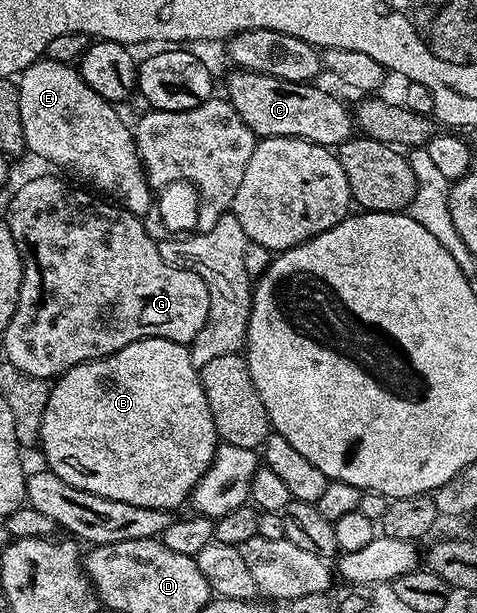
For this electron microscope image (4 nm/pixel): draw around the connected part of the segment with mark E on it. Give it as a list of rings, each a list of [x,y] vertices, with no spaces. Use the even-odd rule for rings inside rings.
[[[41,59],[19,74],[18,84],[22,131],[29,154],[32,152],[34,156],[41,157],[52,165],[61,165],[62,168],[69,169],[74,176],[89,181],[93,185],[91,188],[97,194],[111,199],[129,213],[143,215],[153,207],[154,190],[144,175],[144,167],[140,162],[140,155],[136,150],[136,139],[129,122],[127,125],[120,118],[120,113],[116,110],[119,108],[113,102],[102,99],[102,95],[98,95],[98,91],[94,91],[86,83],[86,79],[82,79],[79,68],[73,67],[66,61]]]

